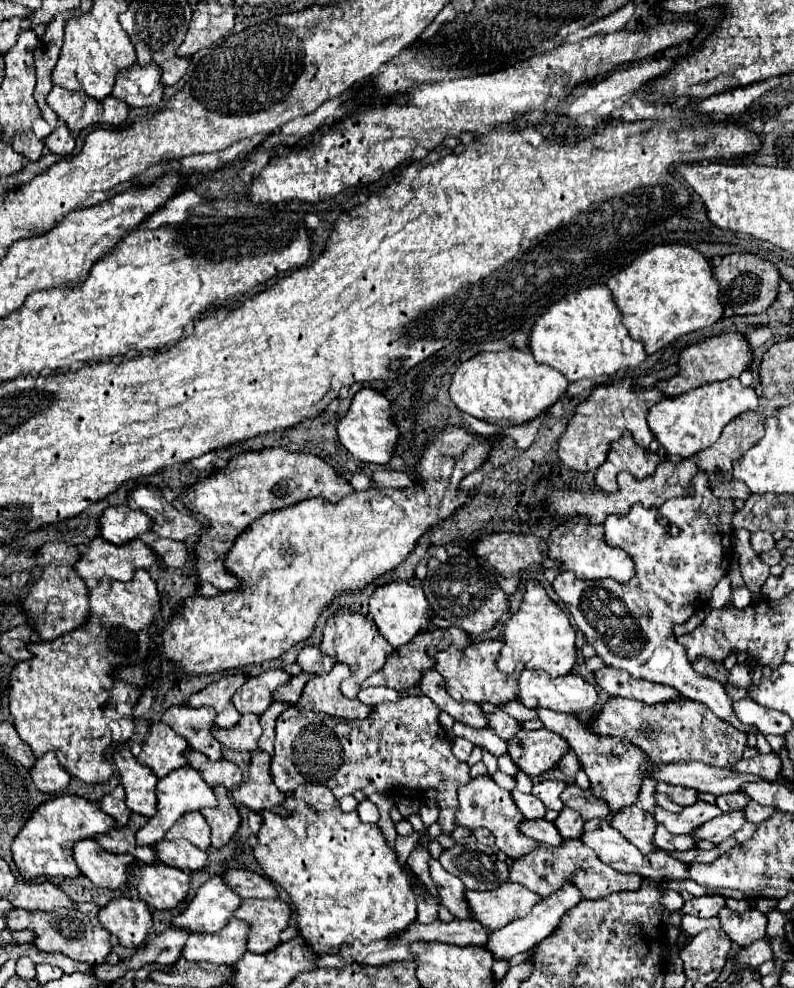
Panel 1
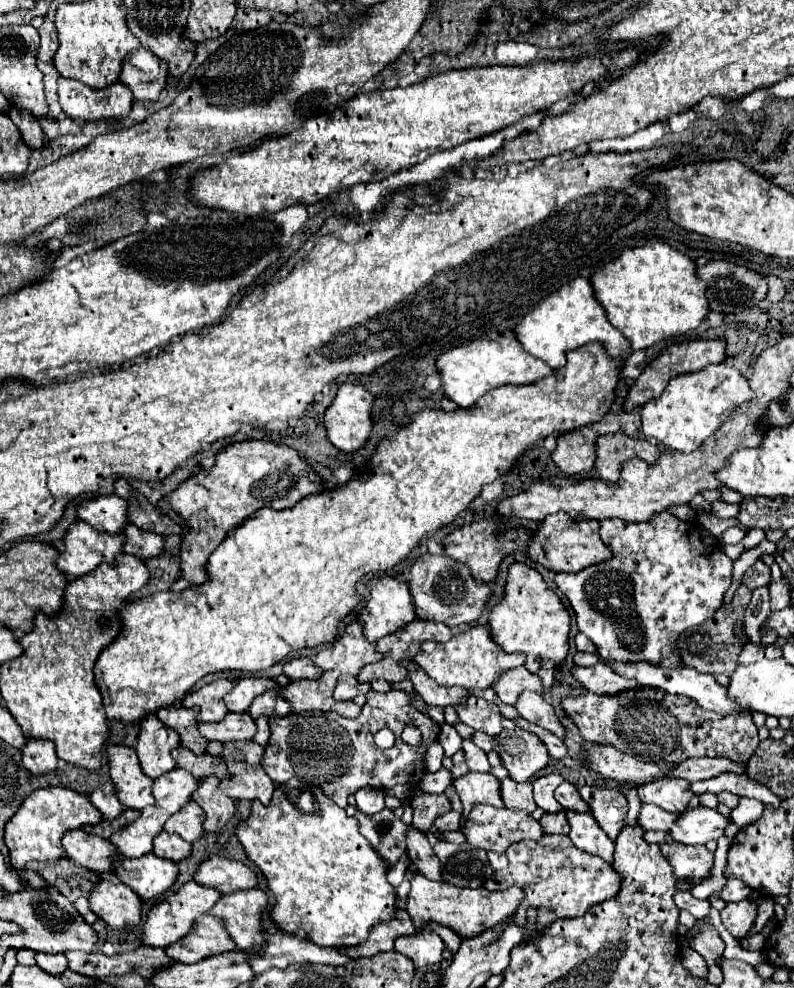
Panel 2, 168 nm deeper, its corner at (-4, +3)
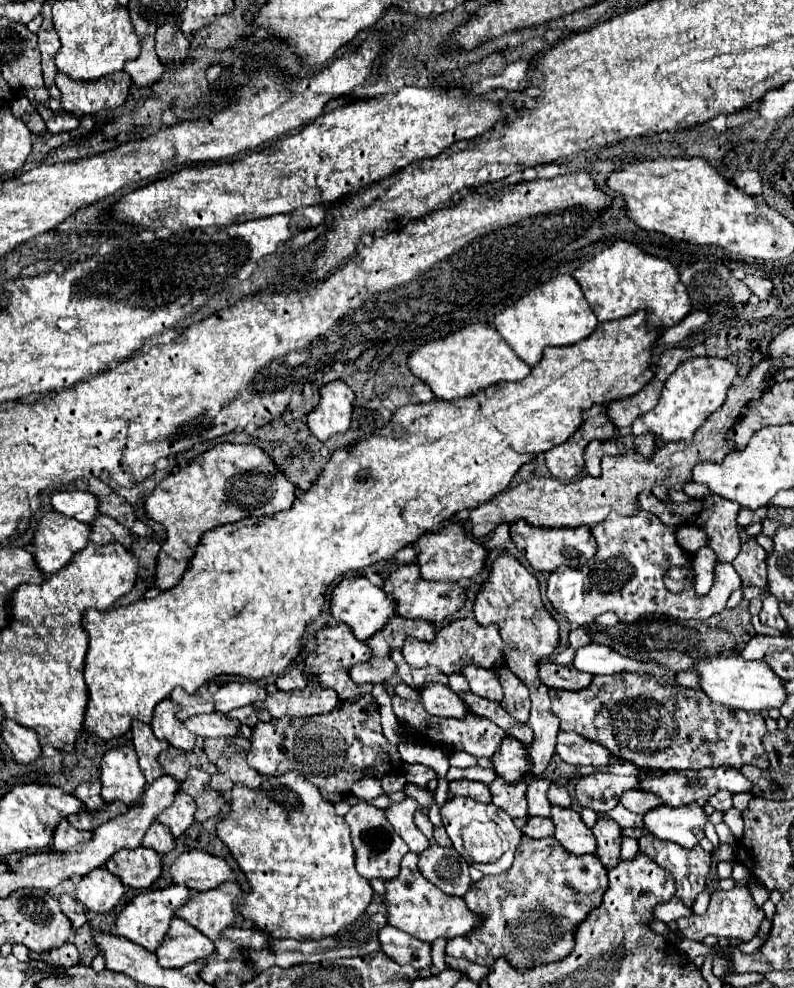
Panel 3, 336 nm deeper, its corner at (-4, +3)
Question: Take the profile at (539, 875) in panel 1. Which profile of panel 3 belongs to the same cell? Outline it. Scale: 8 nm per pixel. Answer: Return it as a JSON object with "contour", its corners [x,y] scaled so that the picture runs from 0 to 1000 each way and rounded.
{"contour":[[[660,846],[660,848],[655,850],[655,856],[652,856],[652,860],[650,860],[650,868],[647,868],[647,874],[645,874],[642,881],[637,881],[637,883],[632,883],[632,885],[627,885],[627,887],[607,887],[602,893],[594,893],[592,901],[582,907],[584,913],[587,913],[587,917],[589,917],[589,921],[594,921],[599,927],[605,925],[607,937],[597,939],[592,945],[587,945],[587,947],[582,947],[582,949],[569,949],[569,951],[564,953],[564,957],[562,957],[562,966],[572,968],[572,970],[587,970],[587,972],[592,972],[592,974],[597,974],[597,976],[605,976],[605,978],[617,978],[622,972],[637,970],[640,976],[642,976],[645,980],[652,980],[652,982],[670,980],[670,978],[678,978],[678,976],[705,974],[705,972],[713,970],[713,968],[720,964],[720,960],[723,960],[723,941],[728,939],[728,935],[730,935],[748,919],[756,917],[758,907],[761,907],[763,901],[766,901],[763,881],[761,881],[761,877],[756,877],[756,872],[751,872],[748,866],[725,866],[725,864],[718,864],[718,862],[713,862],[698,848],[673,850],[673,848]]]}

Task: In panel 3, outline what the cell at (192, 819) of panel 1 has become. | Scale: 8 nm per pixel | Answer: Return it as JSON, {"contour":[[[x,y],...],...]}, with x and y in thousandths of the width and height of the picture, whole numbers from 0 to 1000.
{"contour":[[[224,800],[222,806],[219,806],[217,816],[212,816],[209,820],[204,820],[204,822],[196,826],[196,830],[204,832],[204,834],[209,834],[209,836],[214,838],[217,846],[224,848],[227,844],[232,844],[232,840],[234,840],[237,836],[242,836],[242,832],[244,832],[244,822],[247,822],[244,810],[242,810],[237,804],[232,804],[229,800]]]}

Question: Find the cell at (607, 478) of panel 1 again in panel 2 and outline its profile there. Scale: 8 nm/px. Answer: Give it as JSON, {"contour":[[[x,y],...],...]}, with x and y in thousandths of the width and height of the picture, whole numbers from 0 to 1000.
{"contour":[[[763,439],[751,447],[751,476],[758,486],[776,488],[783,478],[783,470],[791,464],[804,464],[804,443],[788,439]]]}

